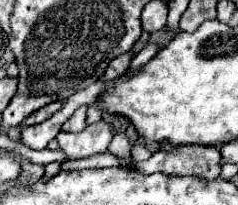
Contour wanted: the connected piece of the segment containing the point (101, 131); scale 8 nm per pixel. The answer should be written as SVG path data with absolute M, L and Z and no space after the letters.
M99 120L91 126L87 126L79 134L71 134L71 132L59 132L57 134L59 148L63 152L67 152L67 156L71 160L107 152L107 146L109 146L111 138L113 138L113 132L111 132L111 128L105 120Z

